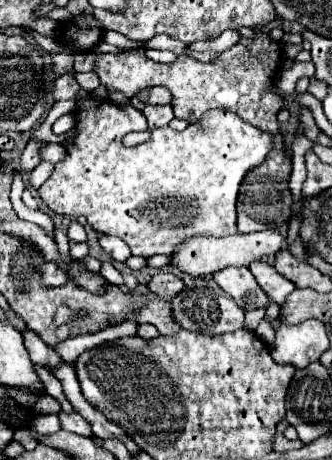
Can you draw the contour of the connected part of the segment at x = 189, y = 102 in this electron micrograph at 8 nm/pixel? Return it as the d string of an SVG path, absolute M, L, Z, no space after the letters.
M259 32L253 38L239 38L235 46L217 54L209 62L199 62L193 56L179 56L171 64L157 64L149 60L143 52L127 50L121 54L101 54L97 56L95 72L99 74L101 84L107 86L109 92L123 92L125 96L135 96L135 92L143 88L151 88L155 84L167 84L173 96L173 112L175 118L183 118L187 122L199 122L203 112L211 108L227 108L237 112L243 120L271 132L279 134L279 122L275 114L283 108L283 98L271 92L275 84L275 74L283 64L283 46L275 42L269 34Z

